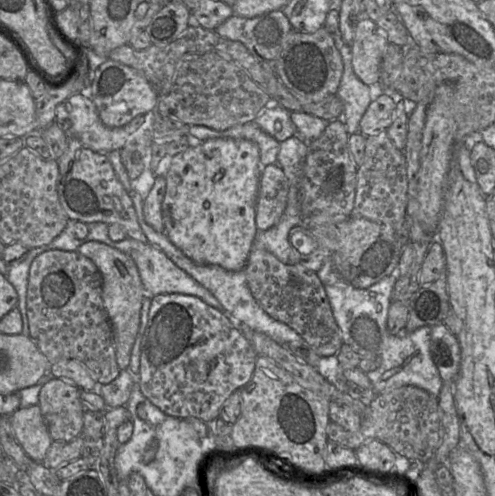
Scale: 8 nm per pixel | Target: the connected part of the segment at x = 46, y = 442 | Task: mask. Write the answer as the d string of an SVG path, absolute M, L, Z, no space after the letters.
M38 405L20 407L8 416L14 435L34 462L43 462L53 442Z

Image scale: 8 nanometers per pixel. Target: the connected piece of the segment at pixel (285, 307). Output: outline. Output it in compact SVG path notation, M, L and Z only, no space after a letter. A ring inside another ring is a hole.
M253 247L243 268L258 305L273 319L293 329L320 357L334 356L343 342L323 283L315 272L281 262L272 253Z

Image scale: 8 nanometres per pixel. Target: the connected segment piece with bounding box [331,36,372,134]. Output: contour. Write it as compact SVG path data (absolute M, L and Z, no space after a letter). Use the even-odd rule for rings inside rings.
M331 36L343 61L343 75L337 90L337 96L343 103L342 120L349 134L360 132L360 120L371 103L369 86L354 73L351 48L345 42Z

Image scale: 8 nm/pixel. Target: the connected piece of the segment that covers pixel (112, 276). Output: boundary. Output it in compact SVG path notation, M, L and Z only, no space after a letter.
M98 241L83 243L77 252L89 258L102 275L102 300L113 329L117 364L120 370L127 370L132 348L141 329L141 310L145 299L137 266L127 254Z

